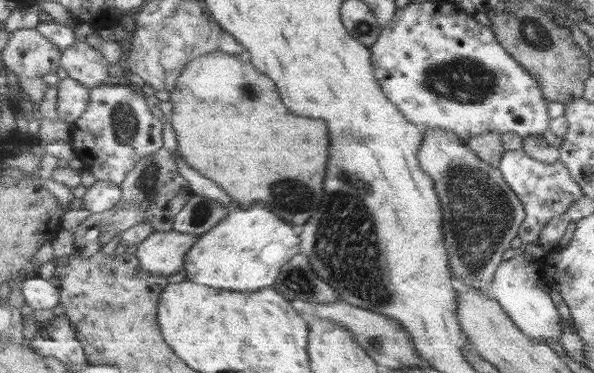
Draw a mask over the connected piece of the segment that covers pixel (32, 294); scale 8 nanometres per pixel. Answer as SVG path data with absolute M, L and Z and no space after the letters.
M43 277L24 279L20 284L26 304L33 310L49 310L60 305L59 289Z

